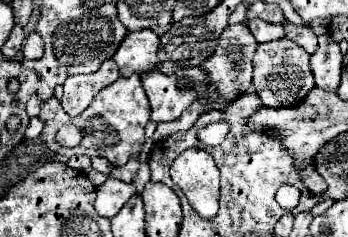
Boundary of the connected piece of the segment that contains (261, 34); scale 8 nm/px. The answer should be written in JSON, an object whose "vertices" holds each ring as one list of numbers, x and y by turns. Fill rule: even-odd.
{"vertices":[[256,18,248,22,248,28,254,34,256,42,260,42,260,44,272,42,272,40,278,40,278,38,284,38,286,36,284,26,272,26,272,24,268,24,264,20,256,20]]}

